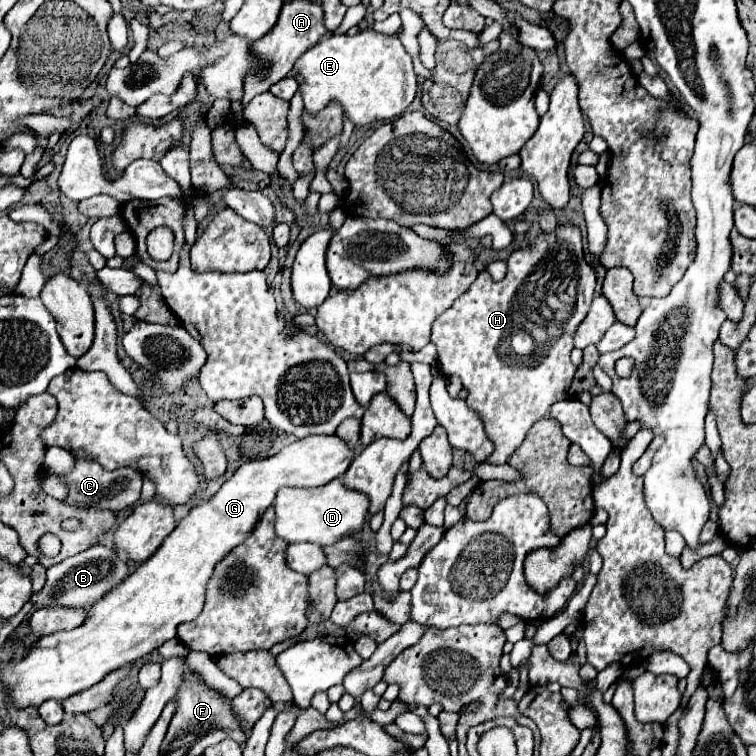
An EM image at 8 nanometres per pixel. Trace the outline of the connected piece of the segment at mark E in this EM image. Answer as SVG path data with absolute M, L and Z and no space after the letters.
M371 29L359 31L357 35L333 33L321 39L295 61L291 77L297 75L303 79L301 95L307 111L317 113L331 101L337 101L347 113L347 119L357 127L401 115L417 93L413 61L399 37Z

